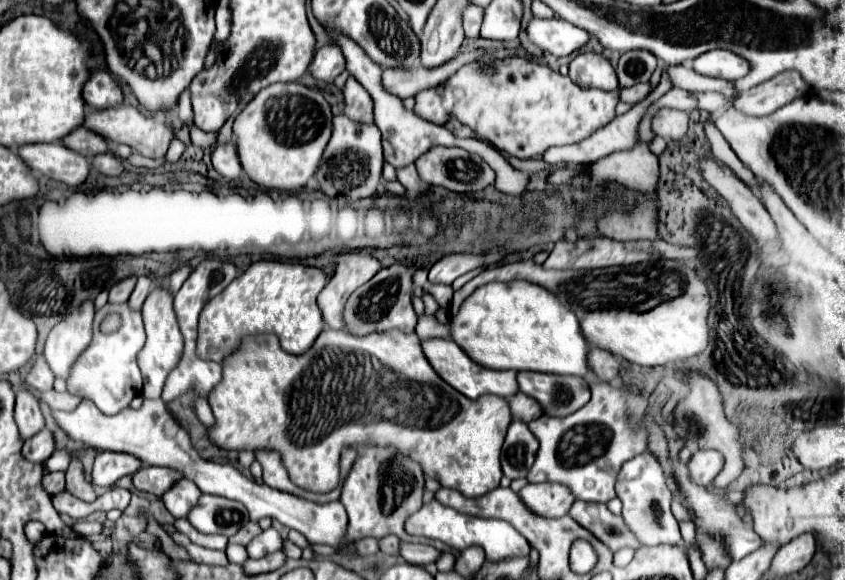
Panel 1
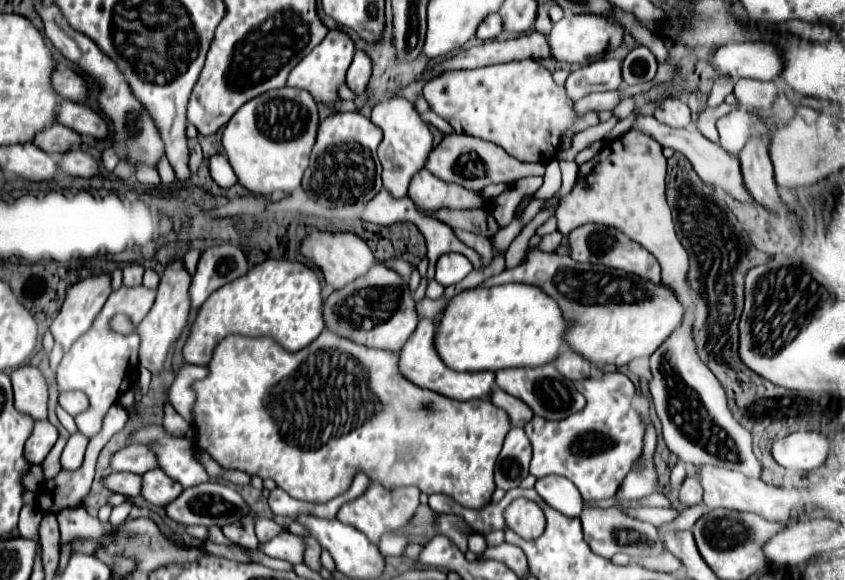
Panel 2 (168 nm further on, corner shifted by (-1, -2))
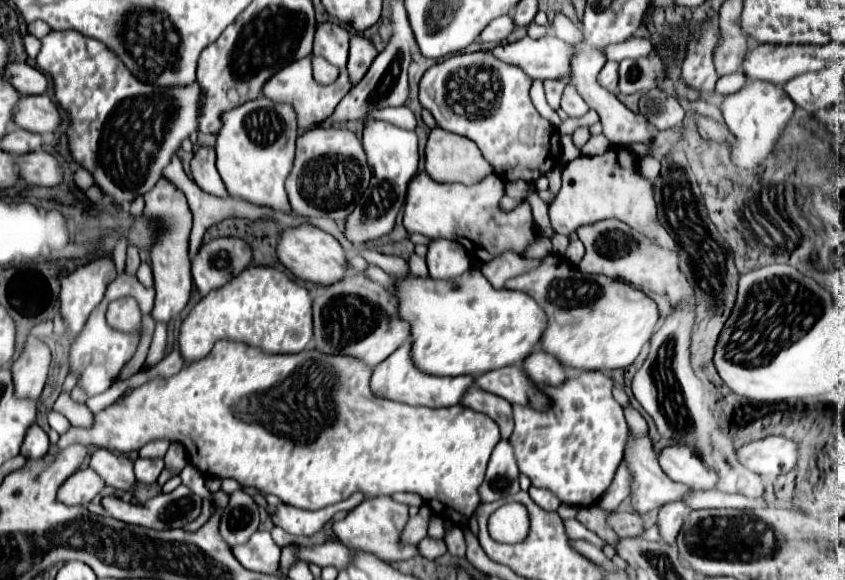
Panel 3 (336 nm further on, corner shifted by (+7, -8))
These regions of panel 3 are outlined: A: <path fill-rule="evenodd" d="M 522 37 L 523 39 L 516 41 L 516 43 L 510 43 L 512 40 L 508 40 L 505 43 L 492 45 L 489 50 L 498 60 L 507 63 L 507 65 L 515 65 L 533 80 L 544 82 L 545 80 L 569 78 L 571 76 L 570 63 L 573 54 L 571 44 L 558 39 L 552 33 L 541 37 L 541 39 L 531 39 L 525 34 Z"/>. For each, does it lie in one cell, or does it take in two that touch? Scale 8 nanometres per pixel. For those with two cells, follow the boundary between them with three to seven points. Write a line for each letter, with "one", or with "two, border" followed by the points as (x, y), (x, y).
A: one

